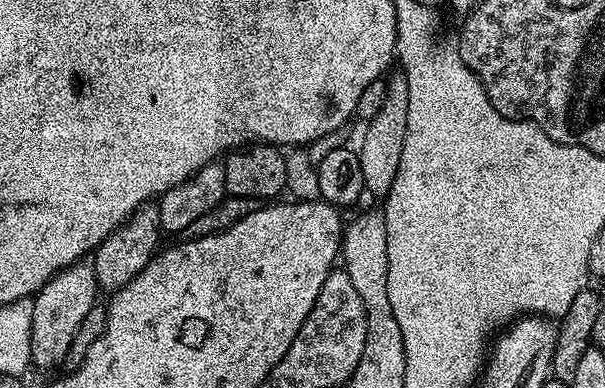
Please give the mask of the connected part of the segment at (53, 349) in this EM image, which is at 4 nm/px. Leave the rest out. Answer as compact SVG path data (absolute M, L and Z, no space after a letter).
M90 262L70 263L64 271L57 272L40 291L33 296L33 329L31 330L31 361L41 370L47 371L64 362L73 345L73 337L77 337L77 329L81 329L81 321L89 309L97 305L95 299L101 295L101 288L95 268Z

